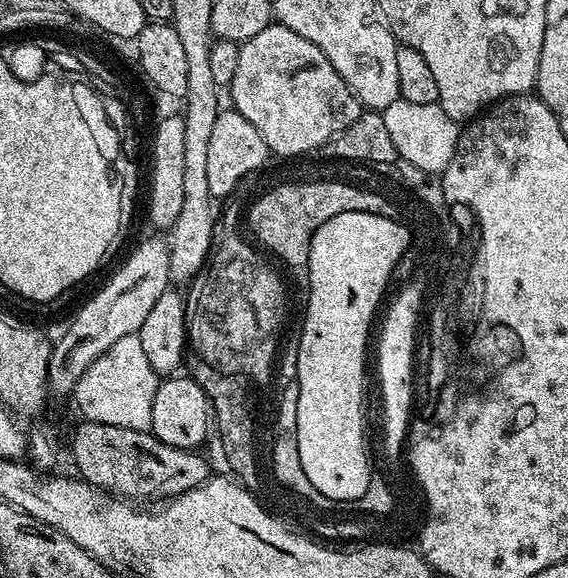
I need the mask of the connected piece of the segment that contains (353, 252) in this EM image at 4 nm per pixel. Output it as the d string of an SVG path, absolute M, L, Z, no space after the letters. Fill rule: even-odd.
M345 212L331 217L330 223L321 227L321 235L313 239L313 307L309 307L309 327L305 327L305 339L301 342L301 460L306 481L317 483L320 491L329 491L329 495L346 499L361 495L366 491L365 455L361 455L361 438L367 433L365 419L361 416L361 398L365 395L365 342L369 339L369 326L373 323L373 314L381 303L381 294L389 283L389 278L398 270L398 263L410 246L410 228L404 223L396 223L396 218L372 215L367 212Z

